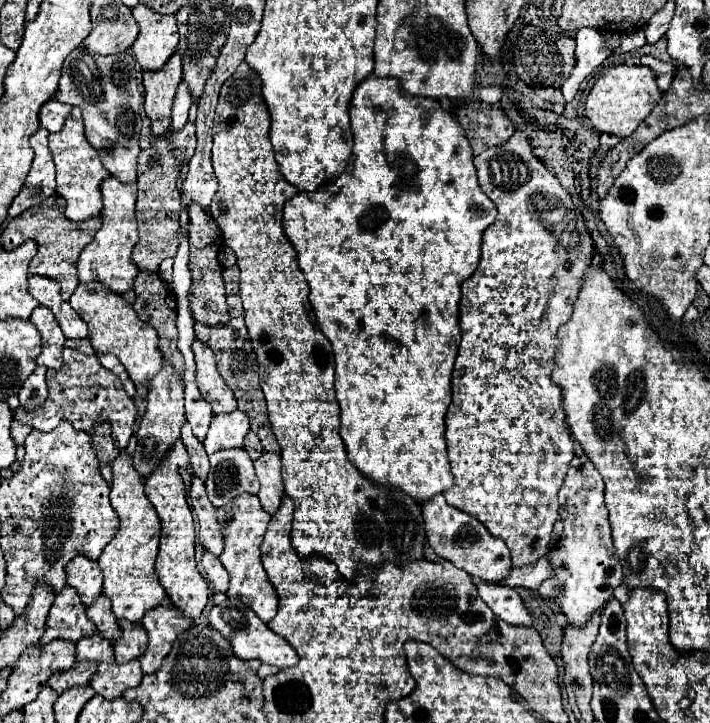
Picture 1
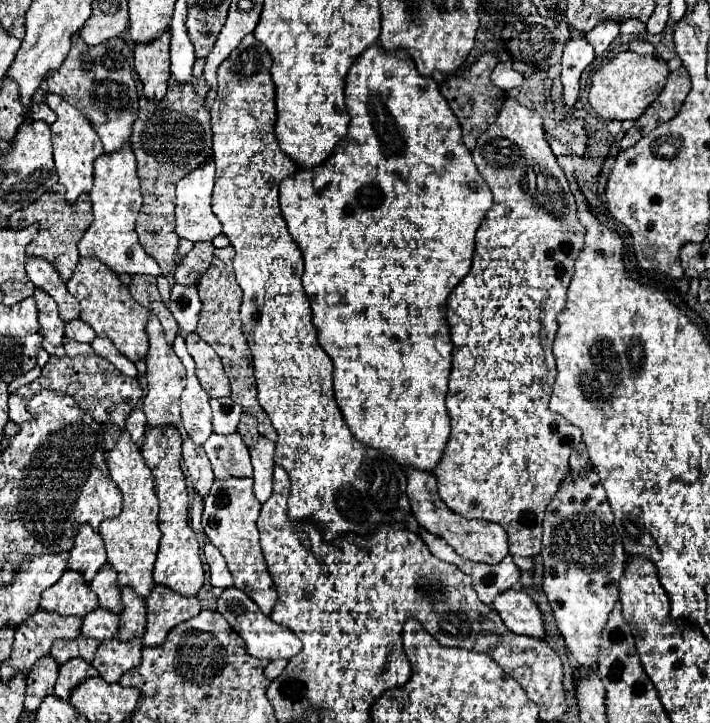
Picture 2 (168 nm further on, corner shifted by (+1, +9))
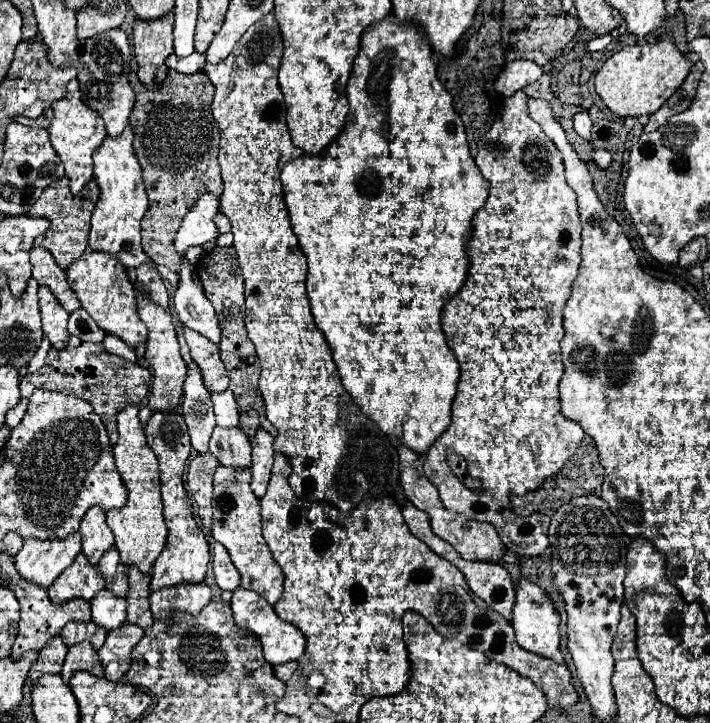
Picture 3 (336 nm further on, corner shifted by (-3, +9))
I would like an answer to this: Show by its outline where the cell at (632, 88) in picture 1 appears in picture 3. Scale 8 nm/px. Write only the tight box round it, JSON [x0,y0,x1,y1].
[596,37,692,117]

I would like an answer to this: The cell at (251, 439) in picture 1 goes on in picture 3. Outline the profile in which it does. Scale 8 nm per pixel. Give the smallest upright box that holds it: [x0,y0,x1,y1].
[240,409,262,439]

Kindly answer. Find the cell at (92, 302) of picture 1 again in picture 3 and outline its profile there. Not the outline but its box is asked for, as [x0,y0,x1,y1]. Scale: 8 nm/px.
[66,249,148,347]

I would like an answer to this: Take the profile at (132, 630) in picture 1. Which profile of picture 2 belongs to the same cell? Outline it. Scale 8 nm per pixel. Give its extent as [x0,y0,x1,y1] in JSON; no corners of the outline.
[118,587,146,641]

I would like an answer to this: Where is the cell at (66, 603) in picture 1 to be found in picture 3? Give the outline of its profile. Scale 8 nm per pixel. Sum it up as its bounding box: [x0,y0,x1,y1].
[48,553,102,605]

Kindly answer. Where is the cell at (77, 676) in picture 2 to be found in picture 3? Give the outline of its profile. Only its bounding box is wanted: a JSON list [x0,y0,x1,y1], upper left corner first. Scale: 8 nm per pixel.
[60,641,104,683]

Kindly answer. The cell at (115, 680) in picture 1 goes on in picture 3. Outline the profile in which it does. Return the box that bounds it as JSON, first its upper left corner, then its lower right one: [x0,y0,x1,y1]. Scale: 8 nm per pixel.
[98,623,144,681]

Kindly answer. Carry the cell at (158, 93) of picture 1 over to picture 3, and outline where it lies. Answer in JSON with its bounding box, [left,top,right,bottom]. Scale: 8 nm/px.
[134,13,174,89]

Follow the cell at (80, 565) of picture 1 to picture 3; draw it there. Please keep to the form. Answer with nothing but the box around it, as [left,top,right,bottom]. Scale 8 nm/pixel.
[82,507,114,565]

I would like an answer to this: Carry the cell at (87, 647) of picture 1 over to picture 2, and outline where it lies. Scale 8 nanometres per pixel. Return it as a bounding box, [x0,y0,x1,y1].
[82,607,118,639]

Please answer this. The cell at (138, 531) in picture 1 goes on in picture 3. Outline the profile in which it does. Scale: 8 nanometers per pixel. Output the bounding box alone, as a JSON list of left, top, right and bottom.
[106,405,168,573]

